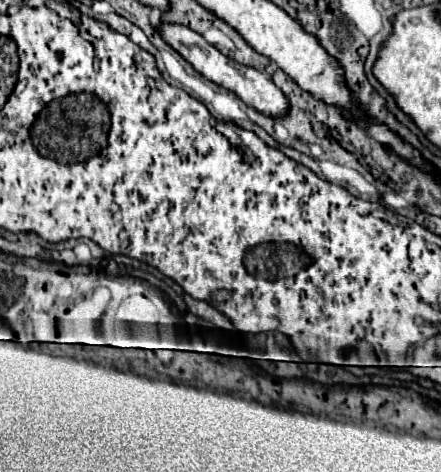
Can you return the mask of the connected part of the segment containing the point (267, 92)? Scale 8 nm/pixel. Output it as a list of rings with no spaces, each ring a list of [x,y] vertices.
[[[166,24],[166,26],[160,26],[158,28],[162,38],[176,50],[180,52],[204,78],[216,82],[218,86],[234,92],[246,106],[270,116],[270,118],[280,118],[280,116],[286,116],[288,110],[290,110],[290,100],[286,98],[286,94],[272,82],[272,78],[268,78],[264,72],[260,70],[254,70],[250,66],[244,66],[244,64],[238,64],[236,60],[224,56],[222,52],[218,52],[212,44],[208,44],[198,32],[186,28],[186,26],[178,26],[178,24]]]

